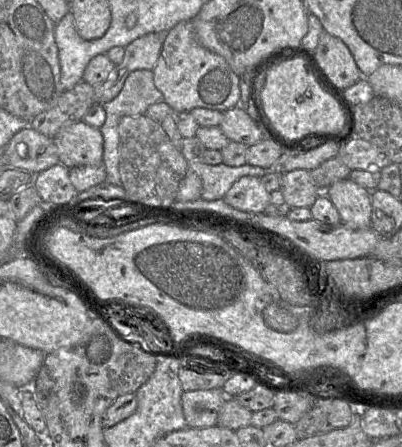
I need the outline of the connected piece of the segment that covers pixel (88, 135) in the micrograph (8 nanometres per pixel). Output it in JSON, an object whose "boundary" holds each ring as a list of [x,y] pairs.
{"boundary":[[[79,121],[61,128],[53,139],[59,164],[68,169],[103,164],[103,137],[99,129]]]}

